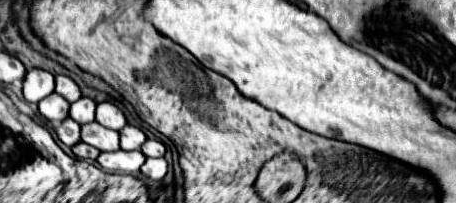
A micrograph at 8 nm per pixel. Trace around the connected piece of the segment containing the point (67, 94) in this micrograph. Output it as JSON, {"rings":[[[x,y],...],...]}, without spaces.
{"rings":[[[56,76],[56,92],[60,96],[64,96],[70,104],[76,102],[82,96],[80,88],[76,86],[76,82],[72,78],[68,78],[68,76]]]}

